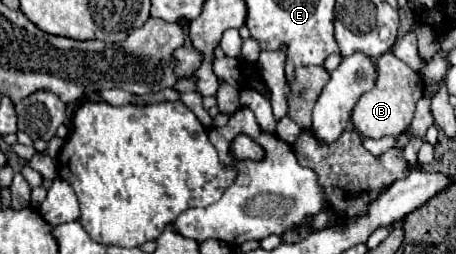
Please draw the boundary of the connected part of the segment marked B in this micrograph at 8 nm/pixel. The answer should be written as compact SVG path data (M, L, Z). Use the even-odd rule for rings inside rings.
M391 51L383 53L377 59L377 79L375 87L367 91L367 95L361 95L359 103L353 107L353 125L361 133L361 137L369 139L381 139L385 135L399 135L403 133L415 113L415 105L423 95L423 79L417 71L411 71L403 61L399 61Z

